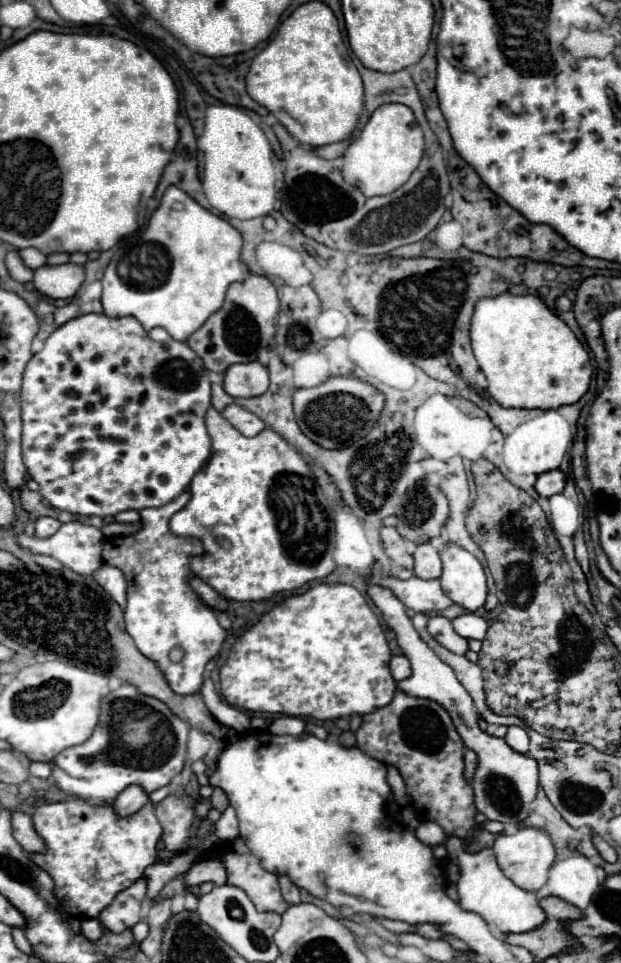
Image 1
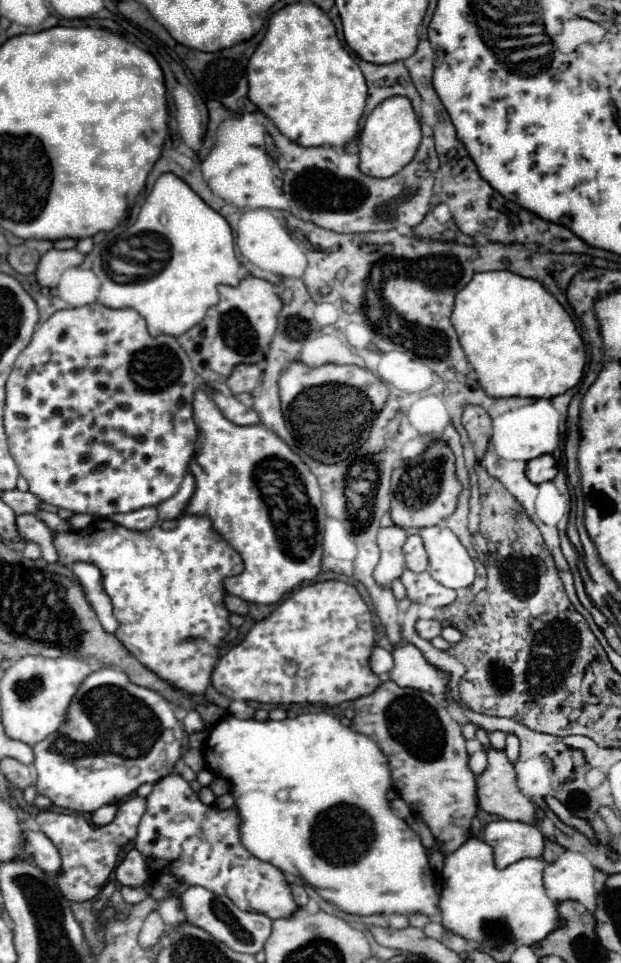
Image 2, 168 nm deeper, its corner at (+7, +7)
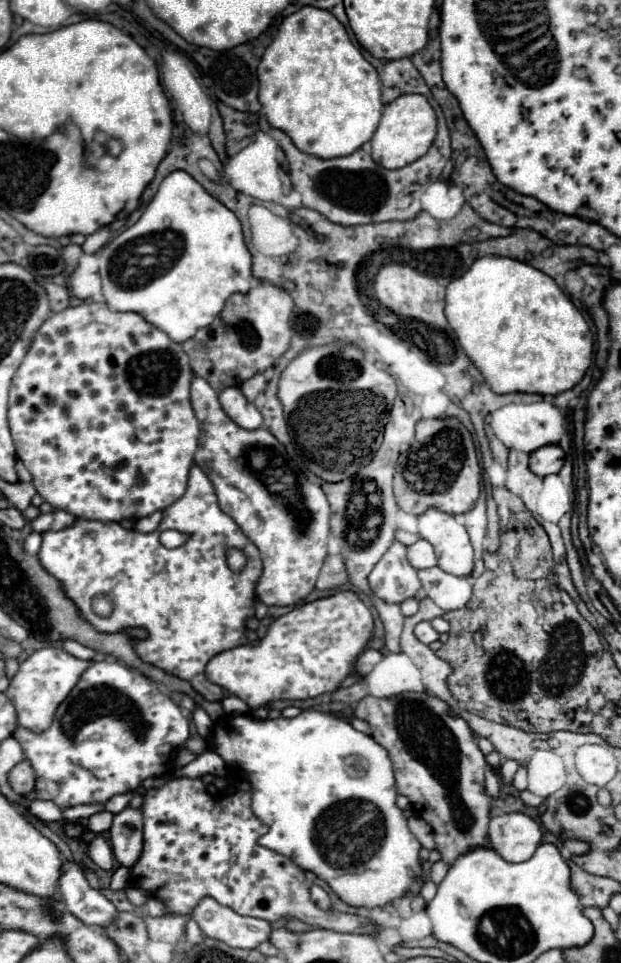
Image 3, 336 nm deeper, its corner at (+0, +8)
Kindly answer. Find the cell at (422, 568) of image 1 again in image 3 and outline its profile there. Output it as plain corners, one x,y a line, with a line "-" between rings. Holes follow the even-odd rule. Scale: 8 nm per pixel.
420,539
408,547
408,559
414,569
426,569
426,567
434,567
438,563
432,545
424,539

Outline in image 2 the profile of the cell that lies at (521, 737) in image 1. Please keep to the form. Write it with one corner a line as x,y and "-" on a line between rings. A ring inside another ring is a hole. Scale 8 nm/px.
507,734
505,754
509,756
509,760
511,760
511,762
517,762
517,758
519,758
519,738
517,738
515,734

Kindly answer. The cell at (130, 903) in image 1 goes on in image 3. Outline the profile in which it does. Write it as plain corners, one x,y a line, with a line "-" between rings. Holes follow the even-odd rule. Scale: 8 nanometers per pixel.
128,805
122,813
114,815
110,839
116,861
132,867
134,859
142,853
142,811

